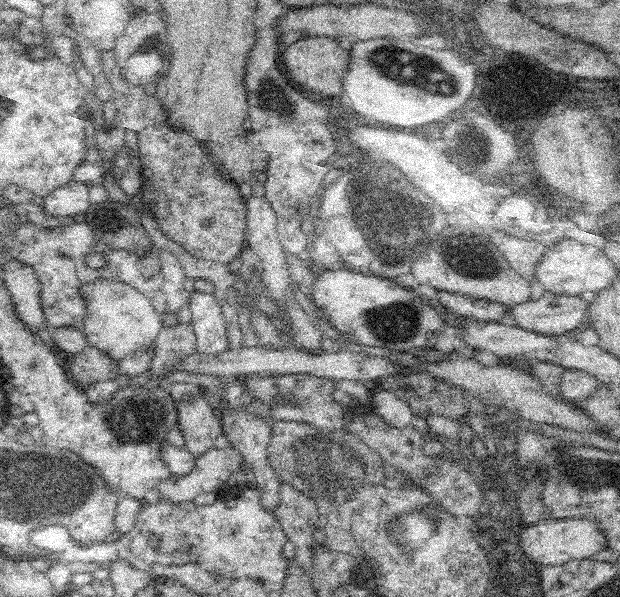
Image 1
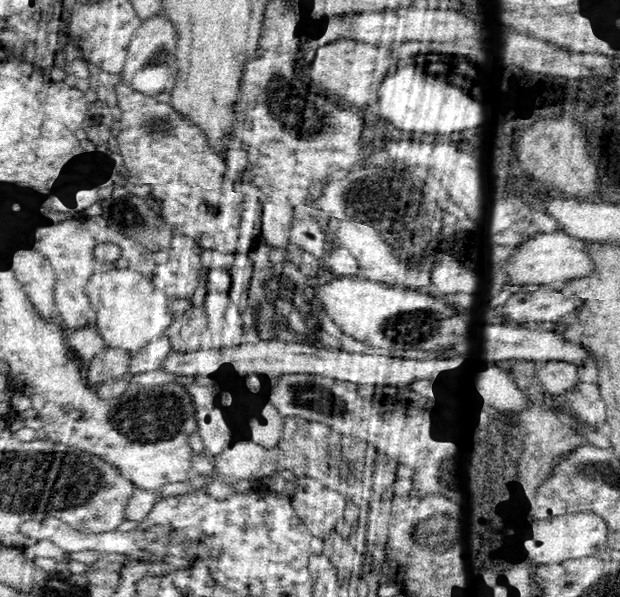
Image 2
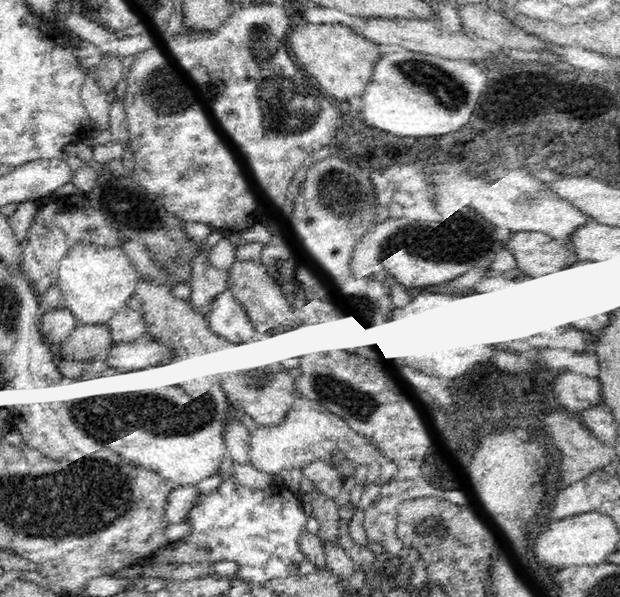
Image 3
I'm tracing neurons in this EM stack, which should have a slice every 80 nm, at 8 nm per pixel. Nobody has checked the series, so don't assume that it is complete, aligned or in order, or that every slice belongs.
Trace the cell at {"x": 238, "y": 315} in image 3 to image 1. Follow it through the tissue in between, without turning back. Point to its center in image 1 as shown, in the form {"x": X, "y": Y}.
{"x": 210, "y": 324}

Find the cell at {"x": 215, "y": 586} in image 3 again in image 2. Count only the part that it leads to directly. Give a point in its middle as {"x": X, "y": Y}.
{"x": 158, "y": 596}

